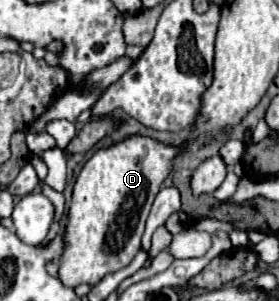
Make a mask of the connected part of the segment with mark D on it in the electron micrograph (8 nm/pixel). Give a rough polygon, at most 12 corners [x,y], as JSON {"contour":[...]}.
{"contour":[[129,135],[73,185],[63,285],[133,261],[187,143]]}

